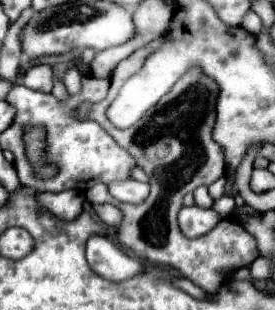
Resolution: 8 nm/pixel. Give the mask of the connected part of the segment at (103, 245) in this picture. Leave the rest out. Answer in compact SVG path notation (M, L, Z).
M91 236L87 240L87 262L93 272L111 282L129 280L143 270L143 262L139 258L123 254L103 236Z

